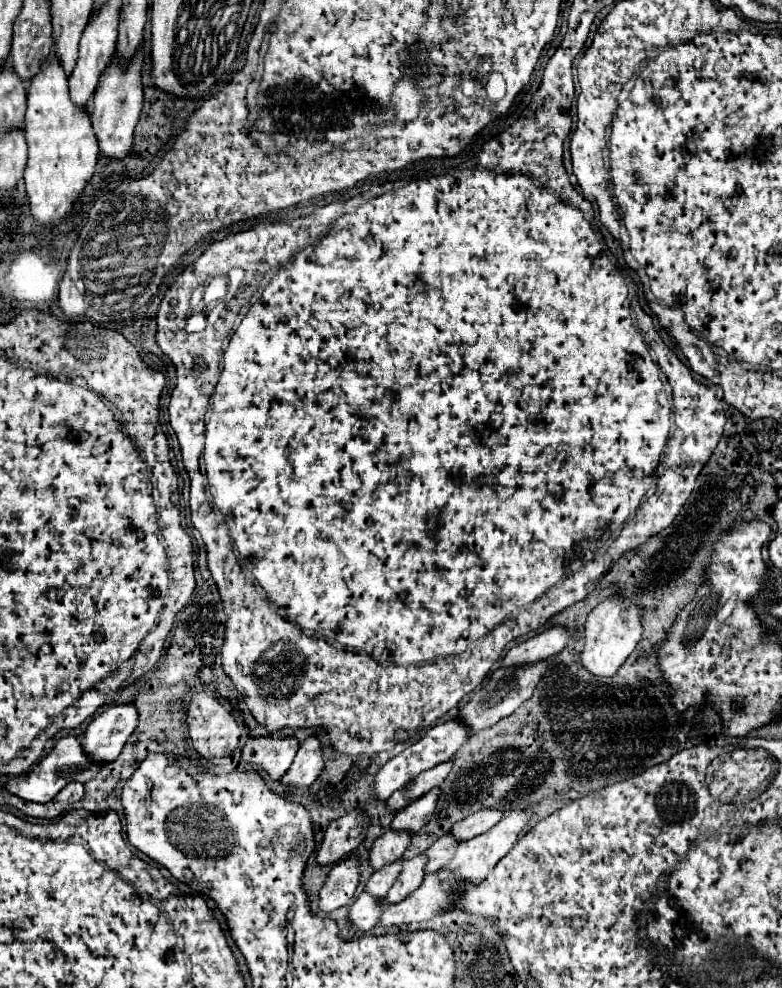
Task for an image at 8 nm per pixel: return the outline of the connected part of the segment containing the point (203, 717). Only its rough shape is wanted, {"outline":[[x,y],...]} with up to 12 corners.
{"outline":[[210,693],[190,699],[186,725],[202,759],[238,747],[240,725]]}

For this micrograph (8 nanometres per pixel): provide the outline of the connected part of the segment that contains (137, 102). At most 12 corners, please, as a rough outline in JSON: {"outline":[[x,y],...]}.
{"outline":[[142,49],[94,93],[100,153],[124,159],[142,109]]}

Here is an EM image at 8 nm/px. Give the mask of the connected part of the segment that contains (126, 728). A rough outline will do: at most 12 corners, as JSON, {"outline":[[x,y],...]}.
{"outline":[[134,705],[106,707],[86,727],[82,749],[92,763],[120,755],[134,733]]}

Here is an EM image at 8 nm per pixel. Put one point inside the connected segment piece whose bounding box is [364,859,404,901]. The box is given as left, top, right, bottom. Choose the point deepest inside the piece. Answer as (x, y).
(378, 885)

